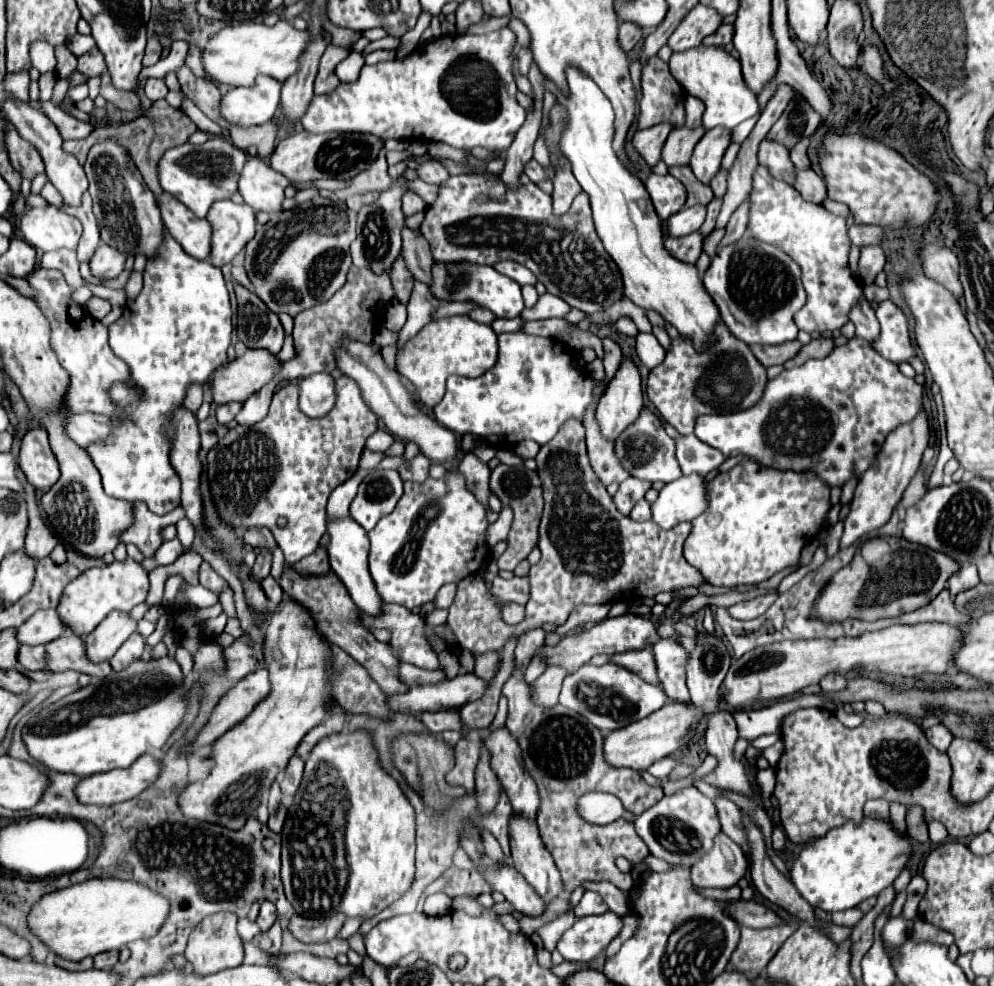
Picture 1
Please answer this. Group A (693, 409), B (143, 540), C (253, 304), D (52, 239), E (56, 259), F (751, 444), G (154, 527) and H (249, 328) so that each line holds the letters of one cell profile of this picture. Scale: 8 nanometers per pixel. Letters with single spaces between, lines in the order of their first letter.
A
B G
C H
D
E
F

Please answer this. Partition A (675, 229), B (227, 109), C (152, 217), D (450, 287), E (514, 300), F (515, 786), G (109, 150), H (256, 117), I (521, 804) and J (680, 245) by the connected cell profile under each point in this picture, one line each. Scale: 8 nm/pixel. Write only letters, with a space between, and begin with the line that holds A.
A
B H
C G
D E
F I
J

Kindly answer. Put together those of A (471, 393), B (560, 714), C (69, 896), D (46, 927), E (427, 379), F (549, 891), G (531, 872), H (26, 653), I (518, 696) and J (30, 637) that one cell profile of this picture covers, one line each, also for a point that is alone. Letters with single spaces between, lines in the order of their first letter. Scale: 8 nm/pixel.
A
B I
C D
E
F G
H
J

